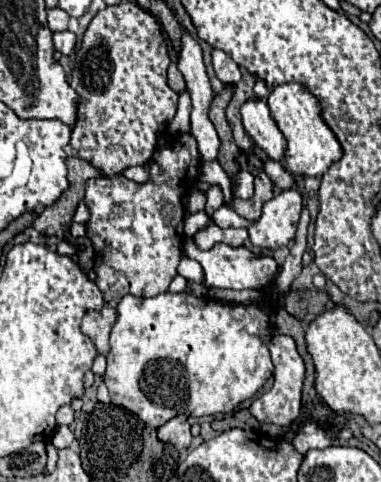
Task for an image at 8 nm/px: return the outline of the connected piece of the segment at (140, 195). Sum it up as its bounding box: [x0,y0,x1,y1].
[82,133,200,355]

